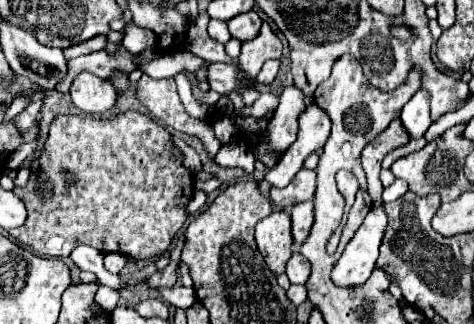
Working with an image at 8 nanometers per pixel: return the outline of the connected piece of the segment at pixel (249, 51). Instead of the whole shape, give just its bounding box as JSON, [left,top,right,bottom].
[239,23,281,79]

